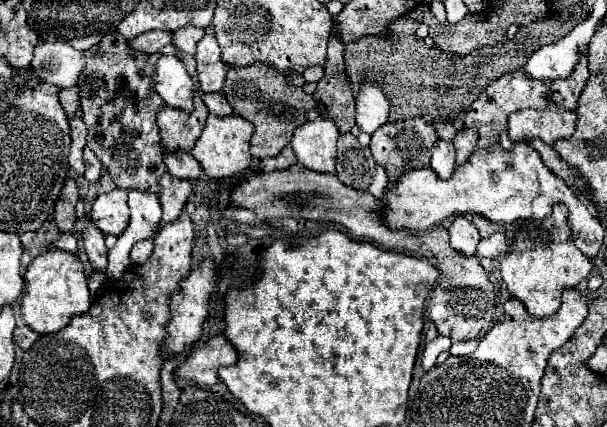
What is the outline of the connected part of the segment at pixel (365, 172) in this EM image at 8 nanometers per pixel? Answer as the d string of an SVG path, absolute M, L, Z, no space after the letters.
M350 132L340 134L338 138L338 164L336 176L350 188L366 190L372 182L376 162L368 148L360 146L356 136Z

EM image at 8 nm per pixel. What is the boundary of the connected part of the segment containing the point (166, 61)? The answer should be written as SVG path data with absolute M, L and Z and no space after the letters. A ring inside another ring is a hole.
M162 56L156 64L154 72L154 92L160 94L160 98L172 106L186 112L192 112L192 92L194 82L190 74L186 72L184 64L176 56Z

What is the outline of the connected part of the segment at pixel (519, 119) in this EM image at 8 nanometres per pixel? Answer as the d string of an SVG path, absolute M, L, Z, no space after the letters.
M550 100L550 106L544 110L544 112L536 112L536 110L520 110L520 112L512 112L512 116L508 116L508 134L512 138L512 142L522 142L526 138L540 138L542 142L546 142L548 146L554 146L556 140L560 138L566 138L566 136L572 136L576 130L576 112L568 112L568 110L562 110L562 108L556 108L552 106L552 100Z

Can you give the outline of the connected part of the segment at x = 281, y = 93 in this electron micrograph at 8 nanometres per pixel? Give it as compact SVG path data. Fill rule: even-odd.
M252 64L248 68L230 68L226 74L226 84L222 88L226 100L234 112L254 124L254 134L250 140L250 152L254 158L278 156L280 150L290 142L292 130L306 122L306 110L314 108L312 96L302 92L302 88L290 86L276 68L268 64Z

